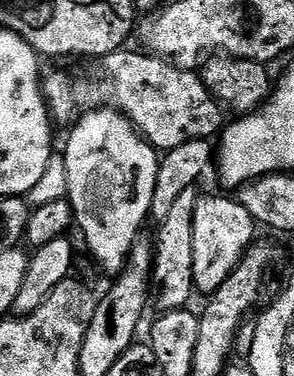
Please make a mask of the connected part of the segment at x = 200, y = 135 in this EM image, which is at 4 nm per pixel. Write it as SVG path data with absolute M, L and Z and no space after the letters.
M129 47L116 49L111 55L100 58L98 65L101 66L98 67L94 77L73 78L69 73L46 72L43 77L45 102L49 104L49 115L54 122L58 126L69 127L82 113L94 107L112 107L118 113L125 114L125 118L132 123L134 129L158 151L183 147L183 143L192 141L209 141L222 132L227 121L223 106L209 94L204 80L194 70L183 69L180 65L175 65L148 51L132 53L131 49Z

